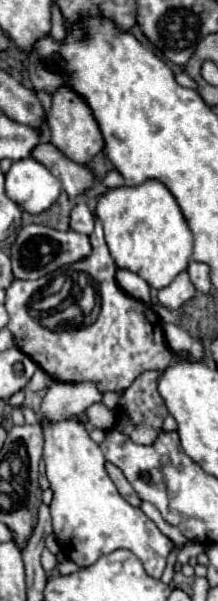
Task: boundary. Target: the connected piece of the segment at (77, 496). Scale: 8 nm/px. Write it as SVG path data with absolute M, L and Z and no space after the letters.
M73 417L67 421L49 423L43 427L43 431L43 459L53 491L49 511L53 519L53 533L57 535L63 555L79 567L89 567L107 553L129 549L139 557L147 575L159 579L167 565L167 555L173 549L173 541L165 537L141 509L131 507L119 495L105 471L105 457L99 445L91 441L83 423Z

